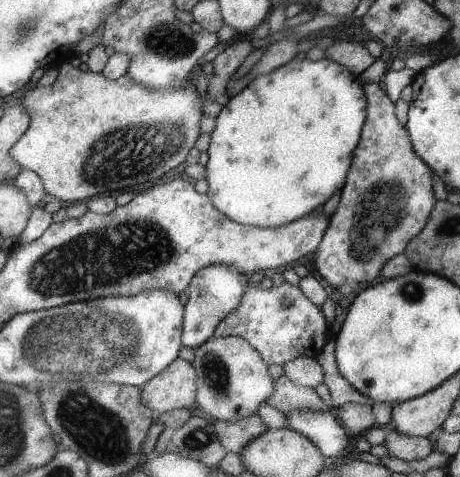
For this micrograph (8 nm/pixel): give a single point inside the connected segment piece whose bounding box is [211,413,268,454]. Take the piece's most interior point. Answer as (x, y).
(234, 436)

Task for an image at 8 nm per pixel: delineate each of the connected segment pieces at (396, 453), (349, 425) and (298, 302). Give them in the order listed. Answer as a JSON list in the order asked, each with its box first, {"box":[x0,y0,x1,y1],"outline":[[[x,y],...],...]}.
[{"box":[383,430,433,461],"outline":[[[398,430],[387,435],[383,444],[388,448],[391,457],[403,461],[419,461],[433,452],[433,445],[427,437],[410,437]]]},{"box":[336,402,376,438],"outline":[[[348,402],[338,407],[338,410],[336,410],[338,416],[336,418],[350,438],[354,438],[376,427],[372,409],[370,405]]]},{"box":[212,282,330,366],"outline":[[[285,282],[281,286],[273,286],[269,290],[263,290],[258,286],[247,287],[241,302],[230,312],[229,316],[226,316],[218,324],[212,338],[218,339],[230,336],[246,339],[268,365],[284,366],[300,356],[317,359],[328,343],[329,334],[330,324],[327,322],[321,308],[306,298],[299,287],[291,286]]]}]

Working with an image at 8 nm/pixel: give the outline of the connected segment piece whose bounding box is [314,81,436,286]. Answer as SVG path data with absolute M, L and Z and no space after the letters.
M361 81L361 83L367 98L367 118L363 126L363 133L361 134L361 140L354 153L347 184L341 190L342 196L340 196L340 205L336 212L330 217L331 225L328 226L328 229L324 234L322 244L320 244L319 248L315 251L316 259L314 260L314 264L316 265L316 269L318 273L330 283L330 286L338 286L343 283L357 283L358 285L368 284L375 280L378 275L382 274L383 267L387 265L393 257L399 256L400 252L405 252L410 240L414 240L423 233L423 230L427 227L426 222L430 221L430 212L435 209L436 203L434 192L432 192L432 170L430 170L430 168L424 164L424 160L416 154L414 144L411 142L411 136L409 135L407 128L398 122L398 118L396 118L395 114L395 104L389 100L382 83L370 82L370 84L366 84L363 81Z

